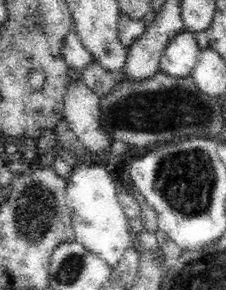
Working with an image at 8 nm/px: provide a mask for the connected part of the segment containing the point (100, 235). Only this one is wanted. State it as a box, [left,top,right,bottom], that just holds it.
[66,158,132,269]

